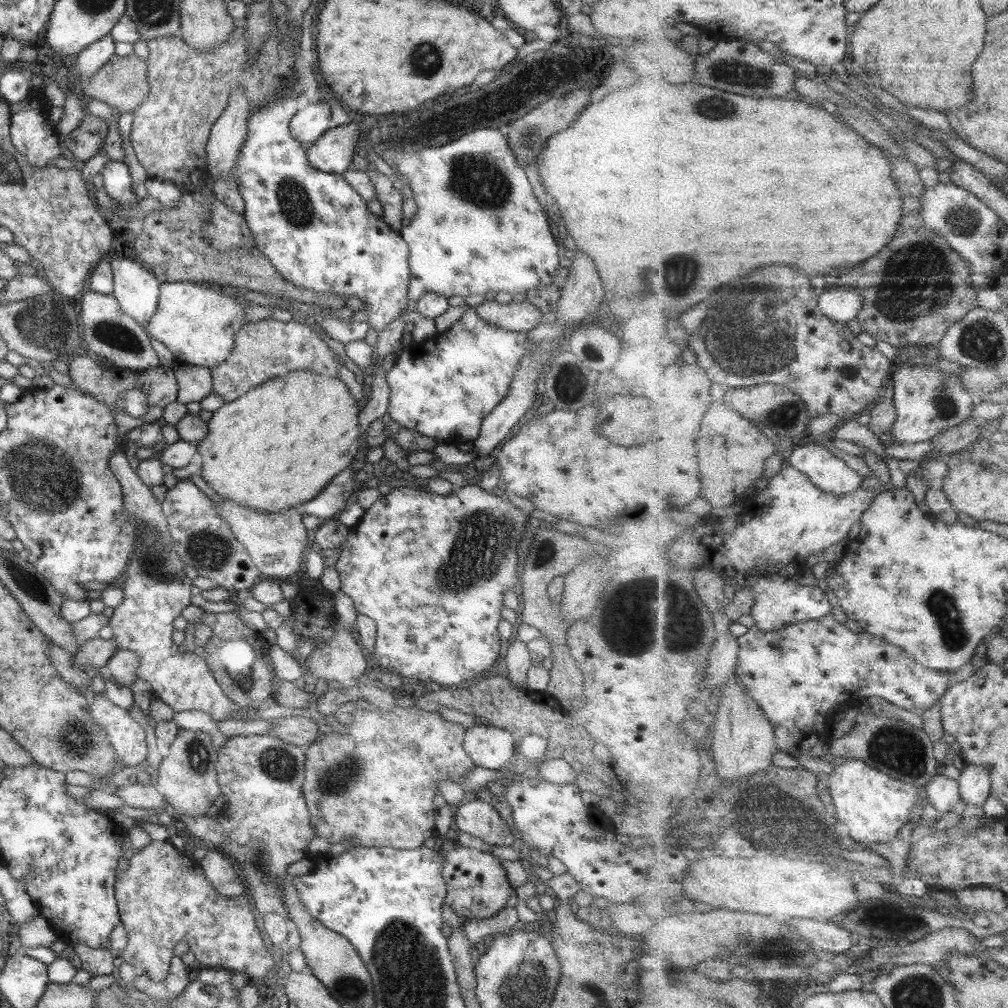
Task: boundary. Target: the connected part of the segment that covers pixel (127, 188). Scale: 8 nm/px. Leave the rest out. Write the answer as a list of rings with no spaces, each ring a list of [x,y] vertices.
[[[108,160],[99,172],[103,180],[103,190],[116,200],[122,207],[134,207],[139,200],[135,199],[131,186],[131,176],[128,166],[116,160]]]

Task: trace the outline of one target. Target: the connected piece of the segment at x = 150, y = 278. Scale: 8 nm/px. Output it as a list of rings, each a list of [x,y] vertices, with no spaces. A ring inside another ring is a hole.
[[[119,258],[108,260],[112,271],[112,292],[123,313],[143,328],[156,311],[160,282],[140,262]]]

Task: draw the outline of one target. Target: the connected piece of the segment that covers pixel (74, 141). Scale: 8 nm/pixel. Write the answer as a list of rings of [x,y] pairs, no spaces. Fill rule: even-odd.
[[[85,114],[79,127],[61,140],[73,157],[85,162],[99,154],[107,128],[108,124],[103,119]]]

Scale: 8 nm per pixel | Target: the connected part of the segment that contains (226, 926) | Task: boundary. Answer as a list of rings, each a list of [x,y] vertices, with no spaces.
[[[168,840],[151,841],[145,848],[127,858],[127,869],[116,873],[114,883],[119,920],[127,937],[125,948],[119,952],[124,962],[134,967],[138,973],[142,972],[149,980],[159,982],[169,970],[173,946],[185,942],[201,967],[243,972],[244,976],[256,984],[265,979],[265,974],[273,968],[273,956],[263,945],[263,938],[255,927],[256,912],[245,894],[221,896],[207,882],[199,863]]]

